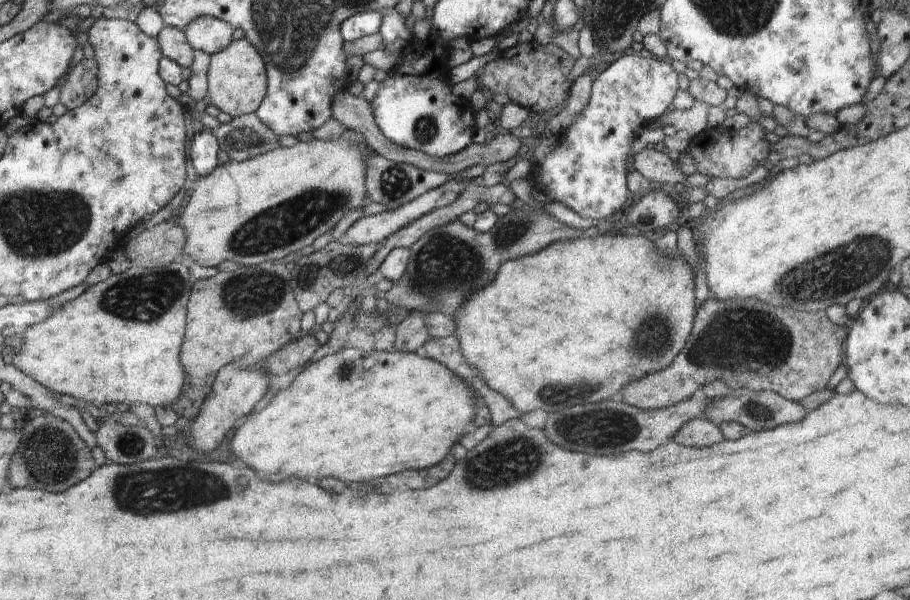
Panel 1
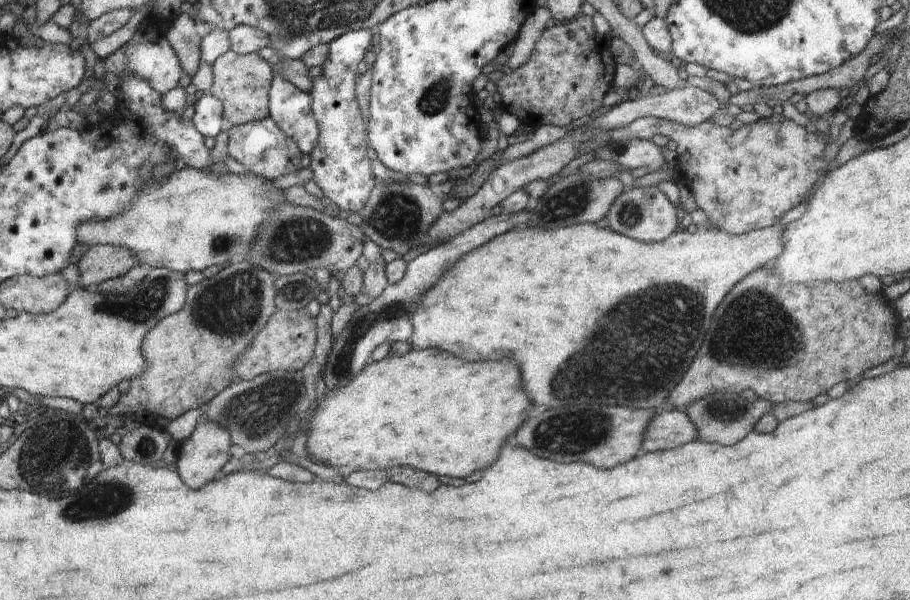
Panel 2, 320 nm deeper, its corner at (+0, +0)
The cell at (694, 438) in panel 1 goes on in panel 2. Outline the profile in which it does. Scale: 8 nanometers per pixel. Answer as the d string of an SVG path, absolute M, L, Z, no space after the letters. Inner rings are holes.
M668 407L667 411L656 413L646 425L641 442L641 452L656 452L656 450L670 450L676 446L682 446L697 438L697 430L684 408Z

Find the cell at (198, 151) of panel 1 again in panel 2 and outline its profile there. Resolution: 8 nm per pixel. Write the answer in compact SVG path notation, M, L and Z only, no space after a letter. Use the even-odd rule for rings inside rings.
M209 92L203 94L194 105L193 114L194 124L198 132L204 136L215 137L222 129L227 126L224 121L224 108L213 94Z

